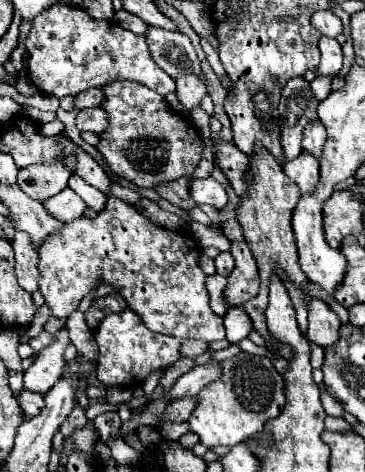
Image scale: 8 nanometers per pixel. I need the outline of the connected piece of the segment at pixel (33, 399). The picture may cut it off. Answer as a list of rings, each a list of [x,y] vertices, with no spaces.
[[[22,390],[20,396],[18,396],[18,402],[22,406],[22,410],[26,412],[26,416],[34,418],[42,412],[42,406],[44,406],[44,396],[42,394],[34,394],[34,392],[28,392],[28,390]]]

